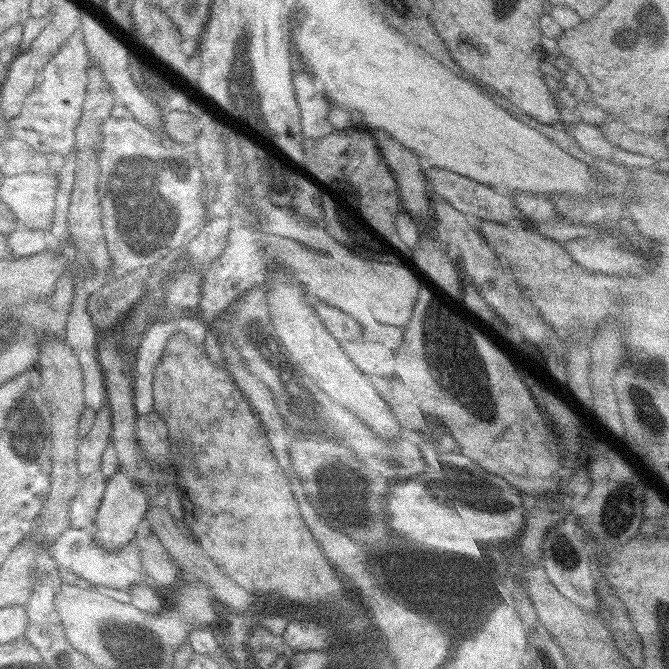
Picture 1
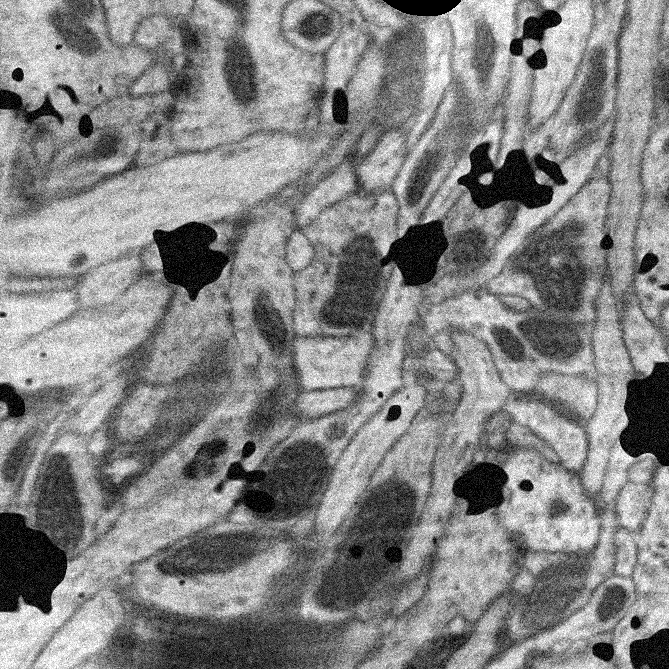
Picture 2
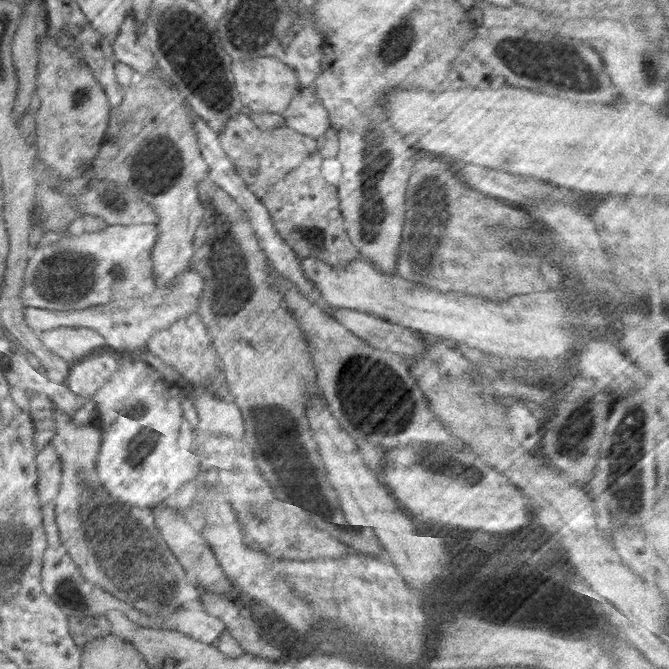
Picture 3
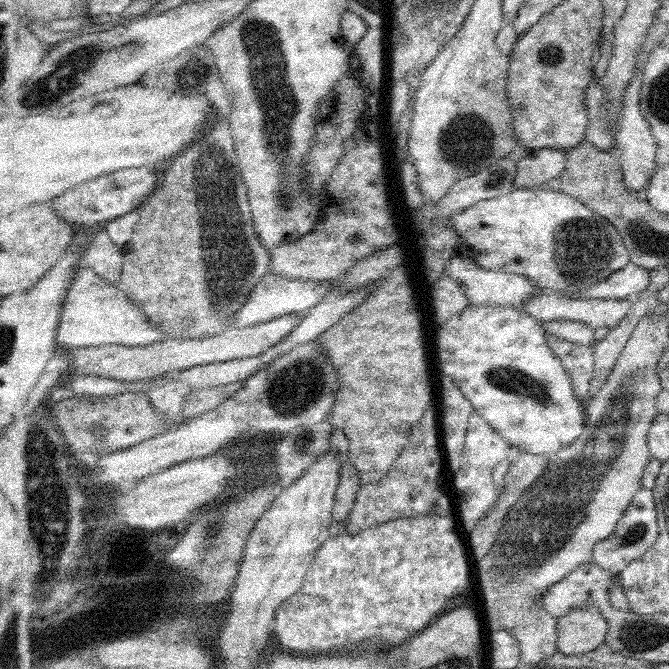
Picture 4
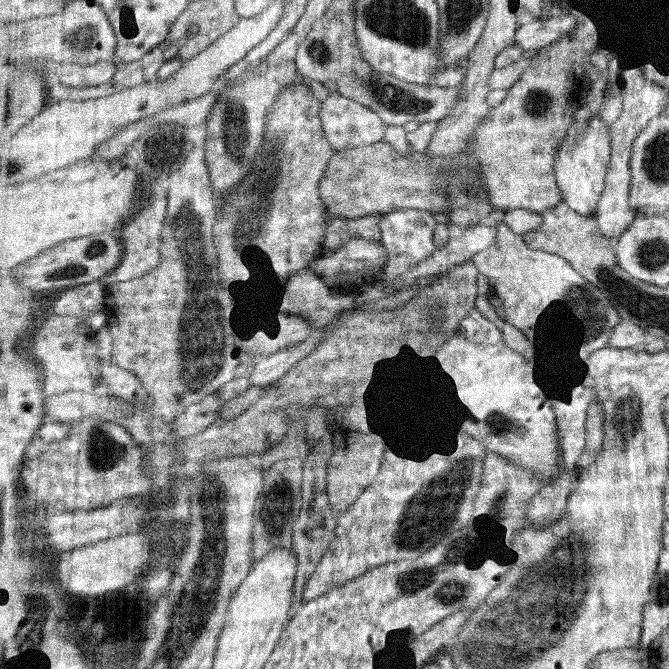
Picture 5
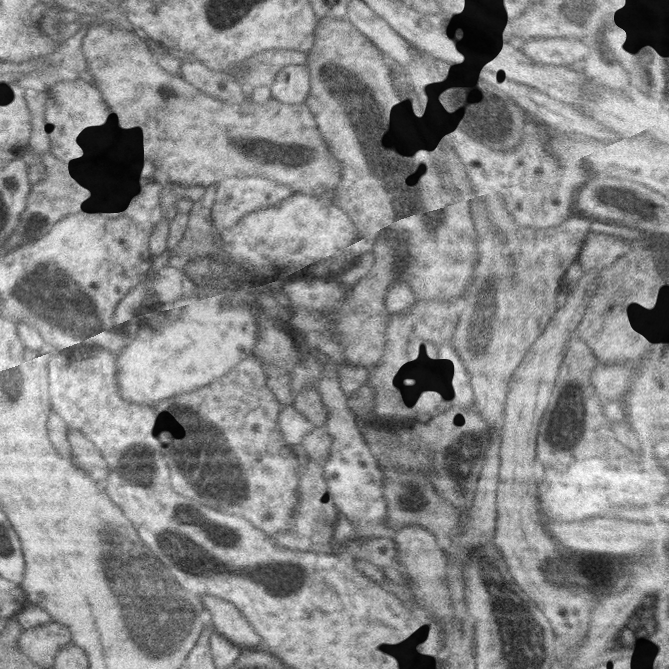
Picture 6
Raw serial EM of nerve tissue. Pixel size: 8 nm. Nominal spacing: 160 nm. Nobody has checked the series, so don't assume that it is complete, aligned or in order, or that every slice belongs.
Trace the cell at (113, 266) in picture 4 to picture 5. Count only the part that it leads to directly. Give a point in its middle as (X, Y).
(82, 302)

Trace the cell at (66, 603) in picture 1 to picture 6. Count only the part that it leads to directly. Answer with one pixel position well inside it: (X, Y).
(71, 664)

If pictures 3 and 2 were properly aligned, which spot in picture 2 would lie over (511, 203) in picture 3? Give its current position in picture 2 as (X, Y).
(133, 287)

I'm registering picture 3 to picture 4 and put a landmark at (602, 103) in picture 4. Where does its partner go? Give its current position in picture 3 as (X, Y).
(32, 144)

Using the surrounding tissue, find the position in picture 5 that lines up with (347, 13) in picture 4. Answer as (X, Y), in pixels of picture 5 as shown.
(309, 80)

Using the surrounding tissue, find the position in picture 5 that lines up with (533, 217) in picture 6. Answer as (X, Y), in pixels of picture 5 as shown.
(149, 272)

